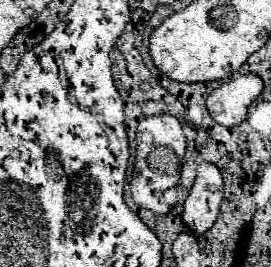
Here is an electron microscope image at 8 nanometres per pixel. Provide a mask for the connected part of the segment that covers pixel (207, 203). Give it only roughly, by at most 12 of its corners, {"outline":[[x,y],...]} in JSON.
{"outline":[[213,163],[197,169],[183,203],[183,221],[201,235],[219,217],[221,171]]}

